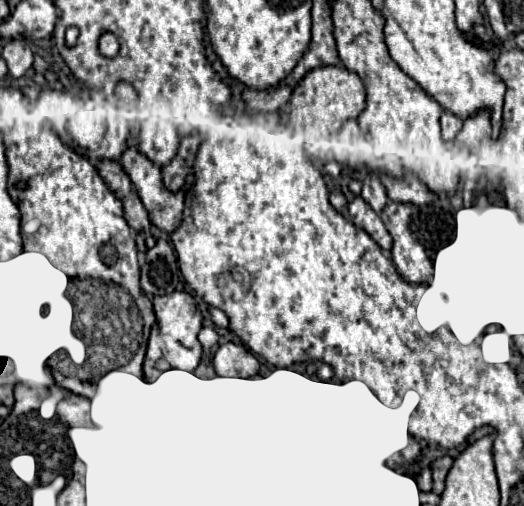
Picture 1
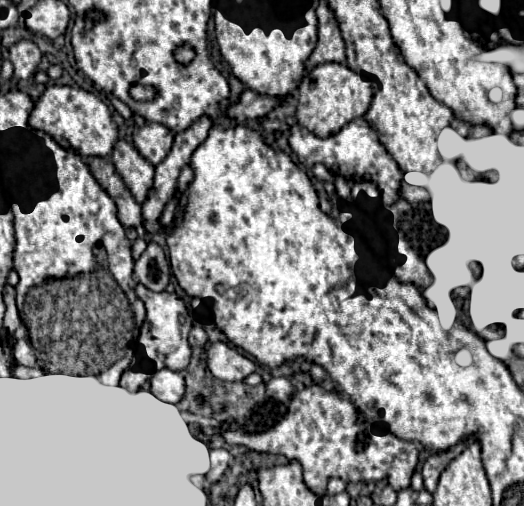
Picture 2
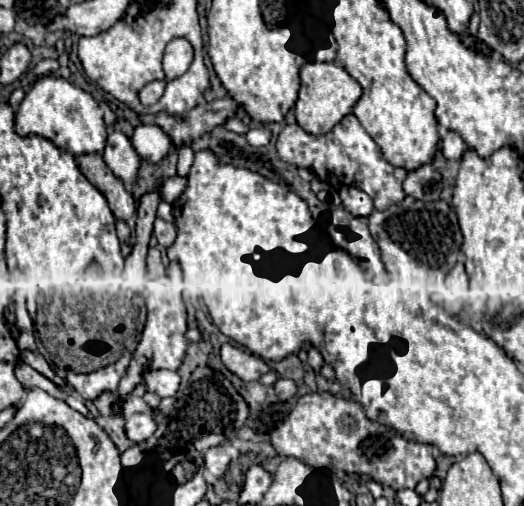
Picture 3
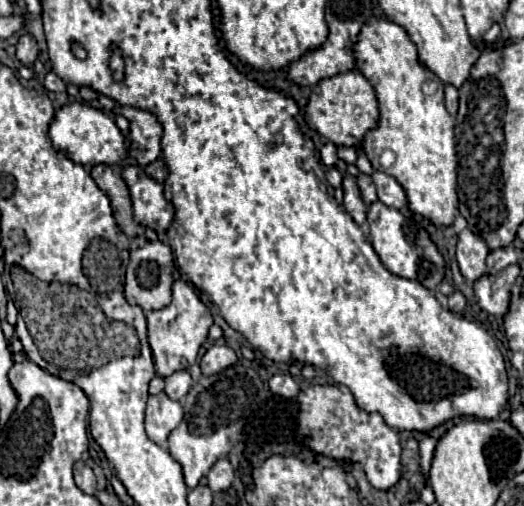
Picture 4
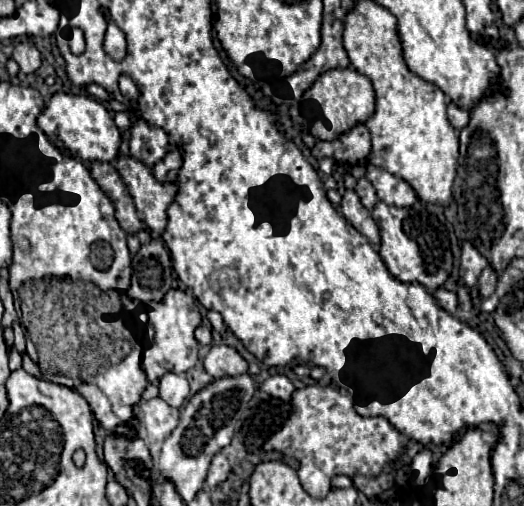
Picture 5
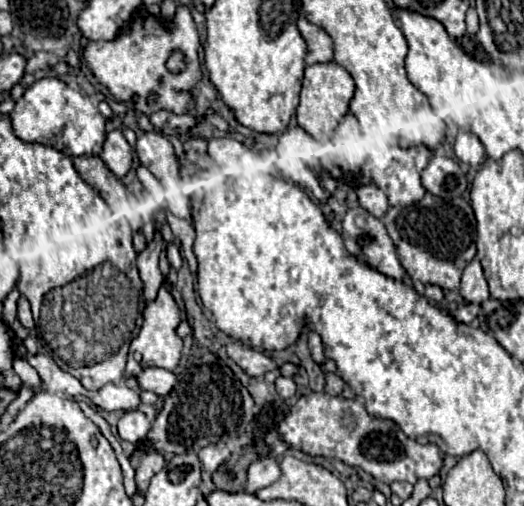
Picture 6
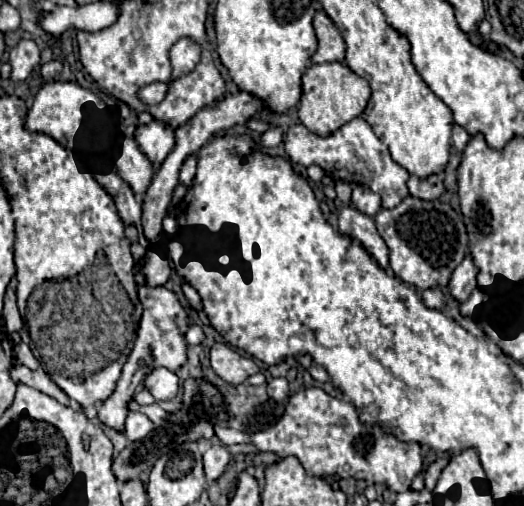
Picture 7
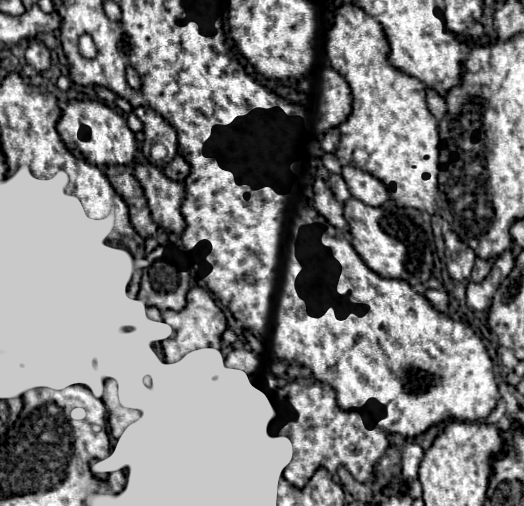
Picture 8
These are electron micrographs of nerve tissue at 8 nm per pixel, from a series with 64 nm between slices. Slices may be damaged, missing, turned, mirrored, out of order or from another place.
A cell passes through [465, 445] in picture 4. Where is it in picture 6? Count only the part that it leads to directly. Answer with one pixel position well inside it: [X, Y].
[473, 494]

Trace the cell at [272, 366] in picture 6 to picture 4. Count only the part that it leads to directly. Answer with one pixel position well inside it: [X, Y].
[218, 357]

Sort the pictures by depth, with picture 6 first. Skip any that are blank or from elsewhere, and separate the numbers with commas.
6, 3, 7, 2, 1, 5, 8, 4

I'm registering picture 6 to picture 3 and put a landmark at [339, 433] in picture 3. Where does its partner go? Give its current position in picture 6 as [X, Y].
[340, 430]

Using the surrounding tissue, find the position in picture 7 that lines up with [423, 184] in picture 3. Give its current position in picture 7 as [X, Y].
[430, 184]

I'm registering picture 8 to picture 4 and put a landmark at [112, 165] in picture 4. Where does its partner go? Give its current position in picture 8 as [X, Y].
[127, 167]

